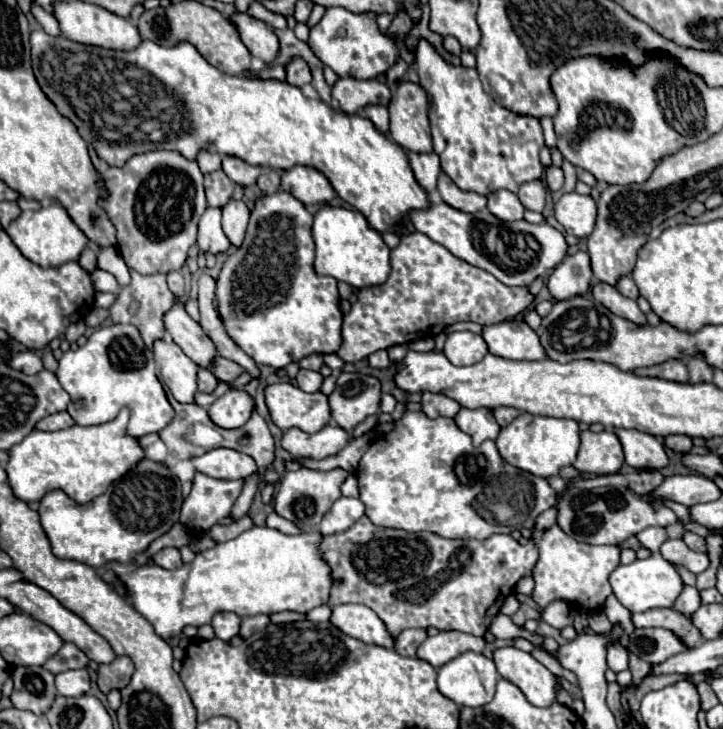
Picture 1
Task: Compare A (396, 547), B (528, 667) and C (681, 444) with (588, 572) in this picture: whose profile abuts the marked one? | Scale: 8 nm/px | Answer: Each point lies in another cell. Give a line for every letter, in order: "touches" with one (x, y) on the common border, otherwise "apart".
A: touches (537, 555)
B: apart
C: apart

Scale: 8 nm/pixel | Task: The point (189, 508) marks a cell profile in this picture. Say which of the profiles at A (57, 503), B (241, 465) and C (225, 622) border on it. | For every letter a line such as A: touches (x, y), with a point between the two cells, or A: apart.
A: touches (179, 510)
B: touches (218, 478)
C: apart

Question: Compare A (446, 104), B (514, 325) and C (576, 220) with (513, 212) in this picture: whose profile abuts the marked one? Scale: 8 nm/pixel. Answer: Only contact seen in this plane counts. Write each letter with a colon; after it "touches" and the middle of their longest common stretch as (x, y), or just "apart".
A: touches (500, 189)
B: apart
C: apart

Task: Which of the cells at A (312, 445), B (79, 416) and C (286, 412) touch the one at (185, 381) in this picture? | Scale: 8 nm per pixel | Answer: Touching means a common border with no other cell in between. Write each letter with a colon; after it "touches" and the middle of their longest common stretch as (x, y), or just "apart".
A: apart
B: touches (157, 370)
C: apart

